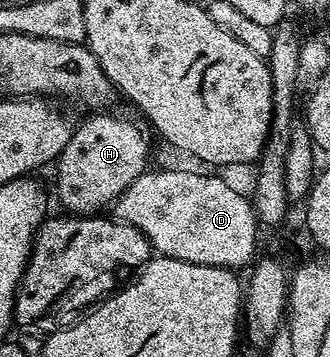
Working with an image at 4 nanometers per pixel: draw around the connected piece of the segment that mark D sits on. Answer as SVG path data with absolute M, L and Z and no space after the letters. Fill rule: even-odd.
M168 168L165 172L145 170L122 193L114 205L115 219L126 222L138 230L150 242L153 253L166 258L178 258L182 262L194 262L202 266L240 270L243 264L253 263L256 252L256 228L258 221L253 201L231 188L220 176L203 176L200 172L179 172Z

